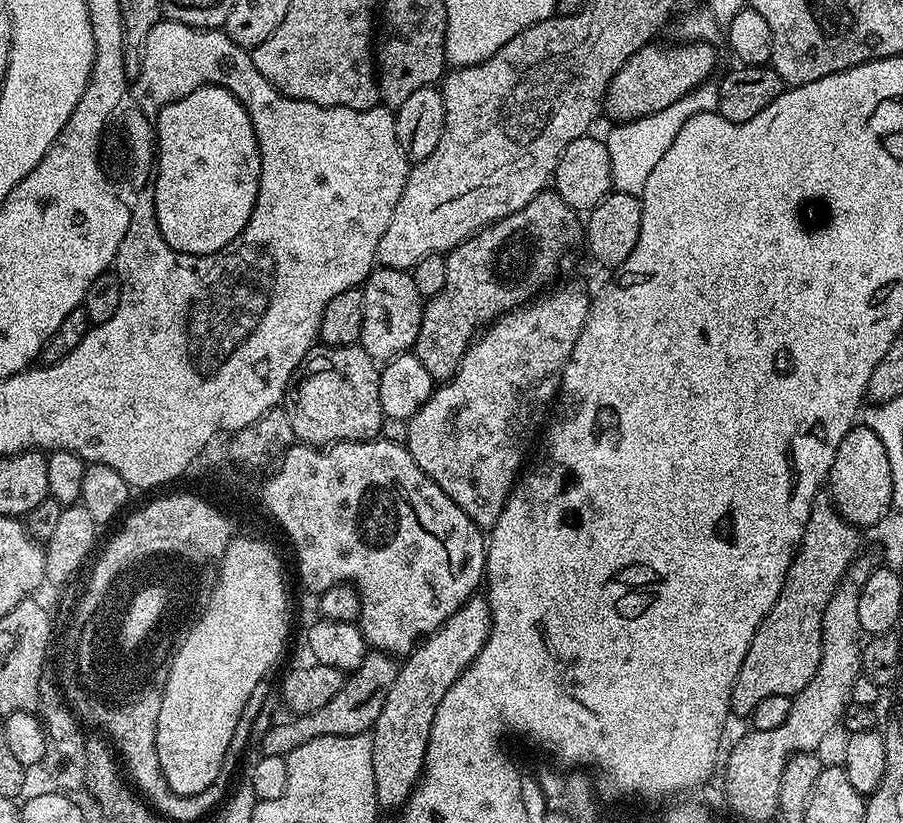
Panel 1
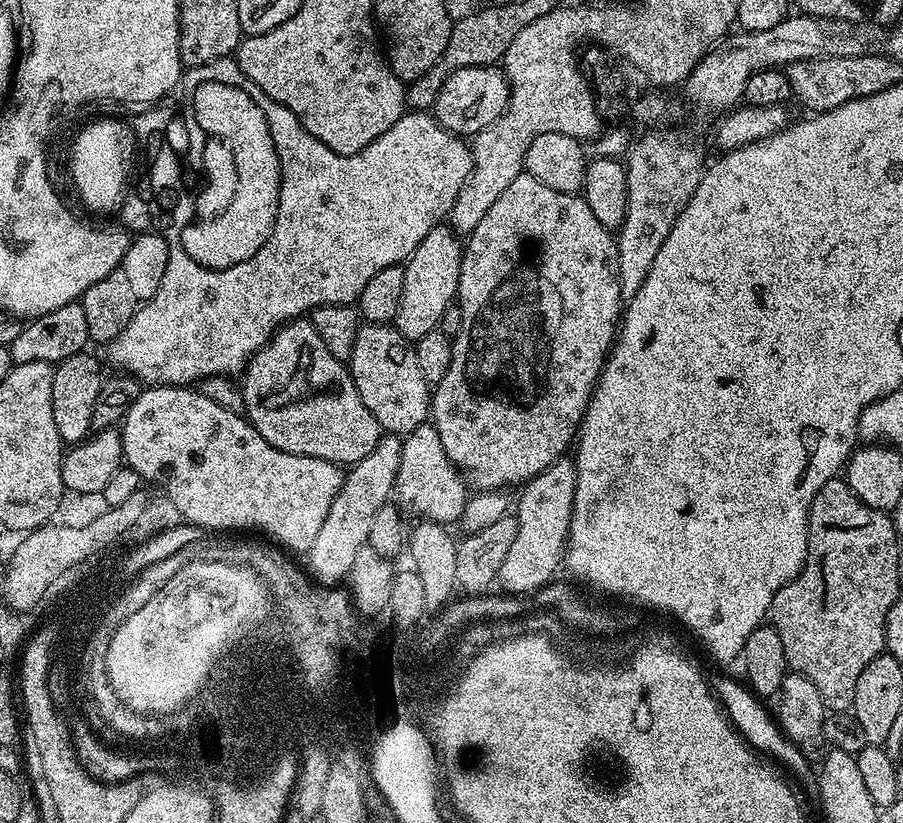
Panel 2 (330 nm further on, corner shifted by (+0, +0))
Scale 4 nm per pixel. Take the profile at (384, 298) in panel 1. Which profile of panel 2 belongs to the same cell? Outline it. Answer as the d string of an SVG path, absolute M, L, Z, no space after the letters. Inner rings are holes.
M447 223L436 224L430 234L426 234L426 238L418 242L403 265L402 302L398 302L394 321L394 326L407 340L414 342L422 338L422 334L430 334L439 329L442 314L446 314L446 310L453 307L457 299L463 257L461 237Z

